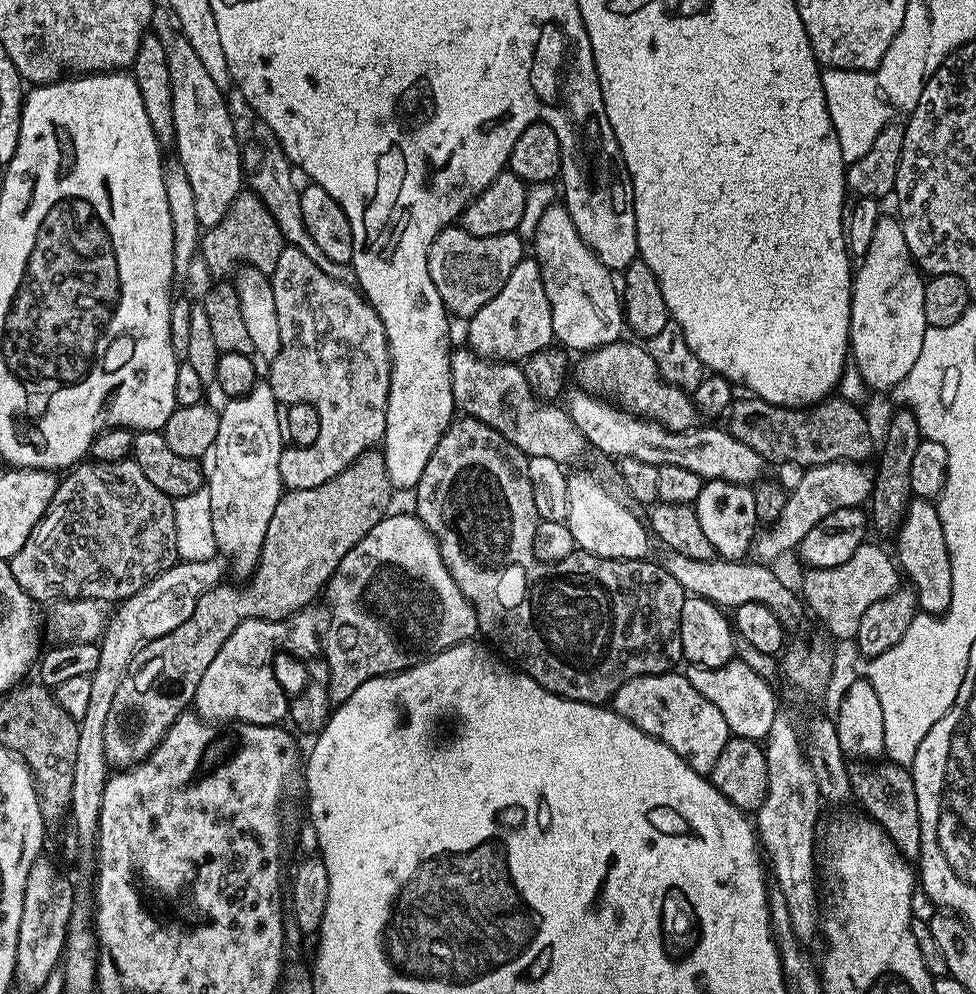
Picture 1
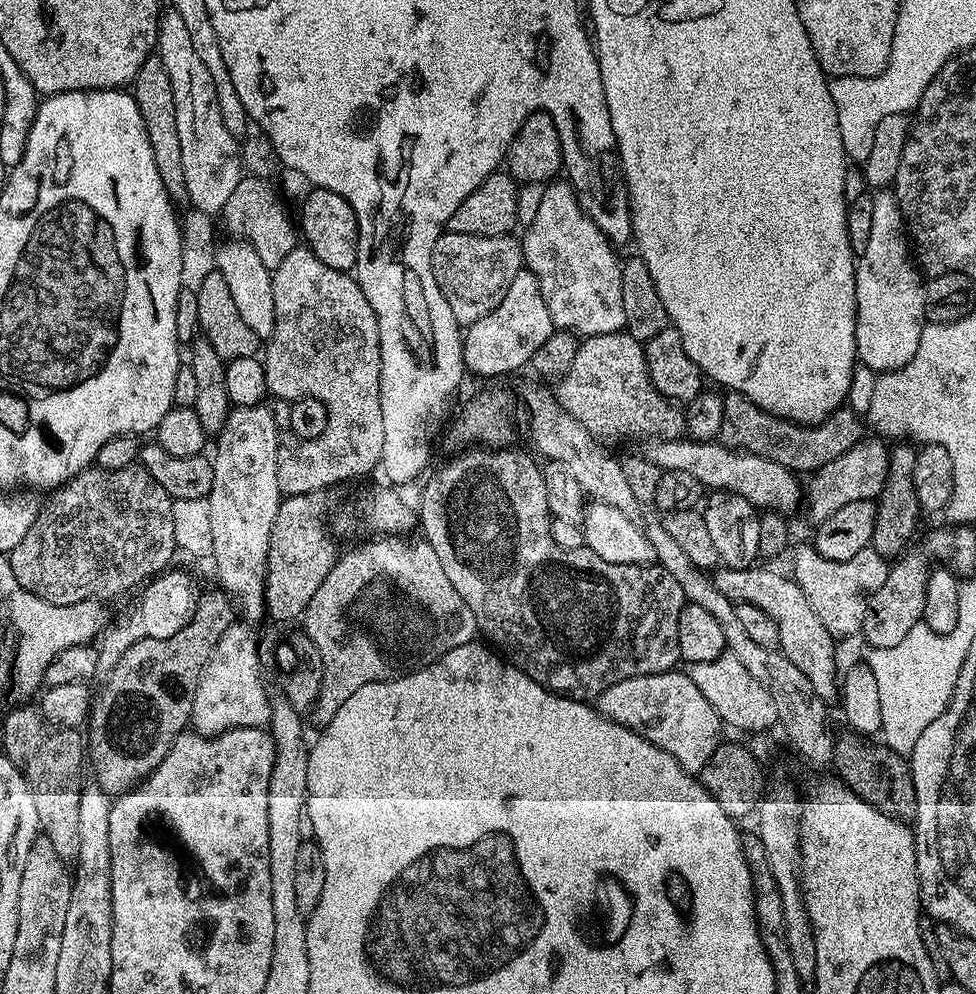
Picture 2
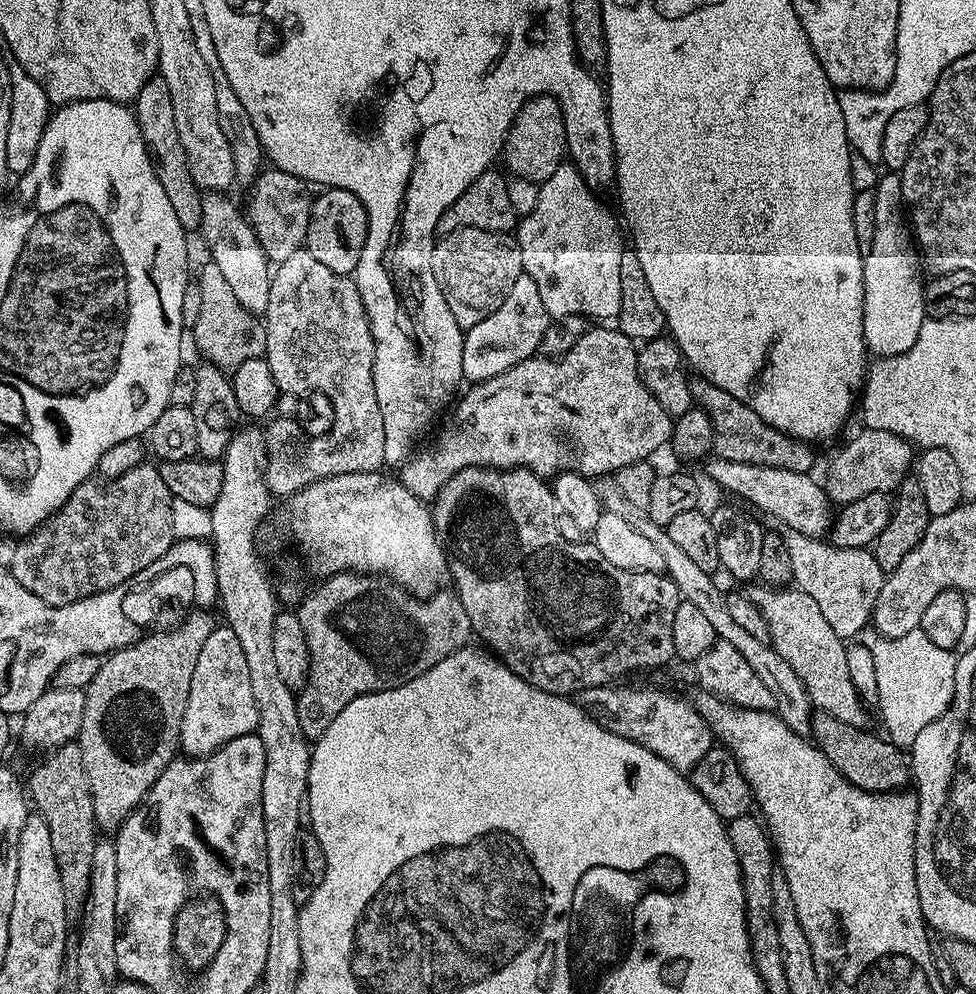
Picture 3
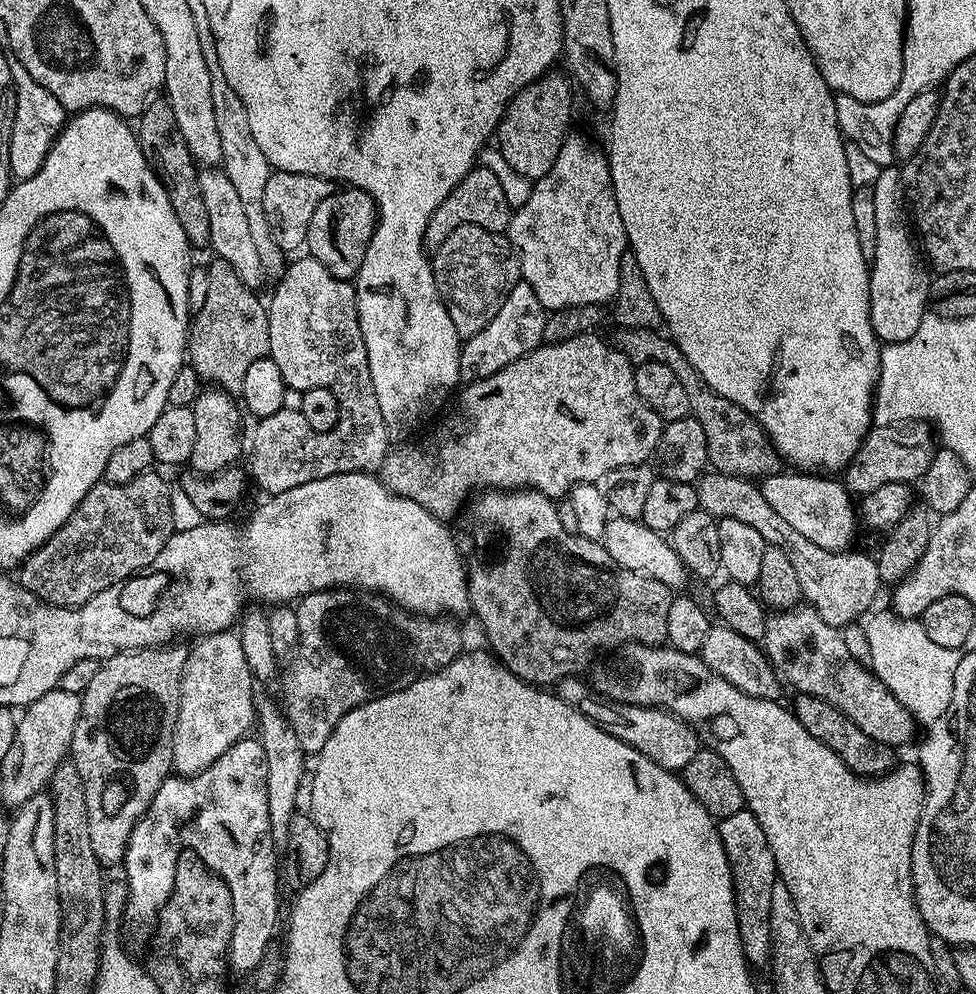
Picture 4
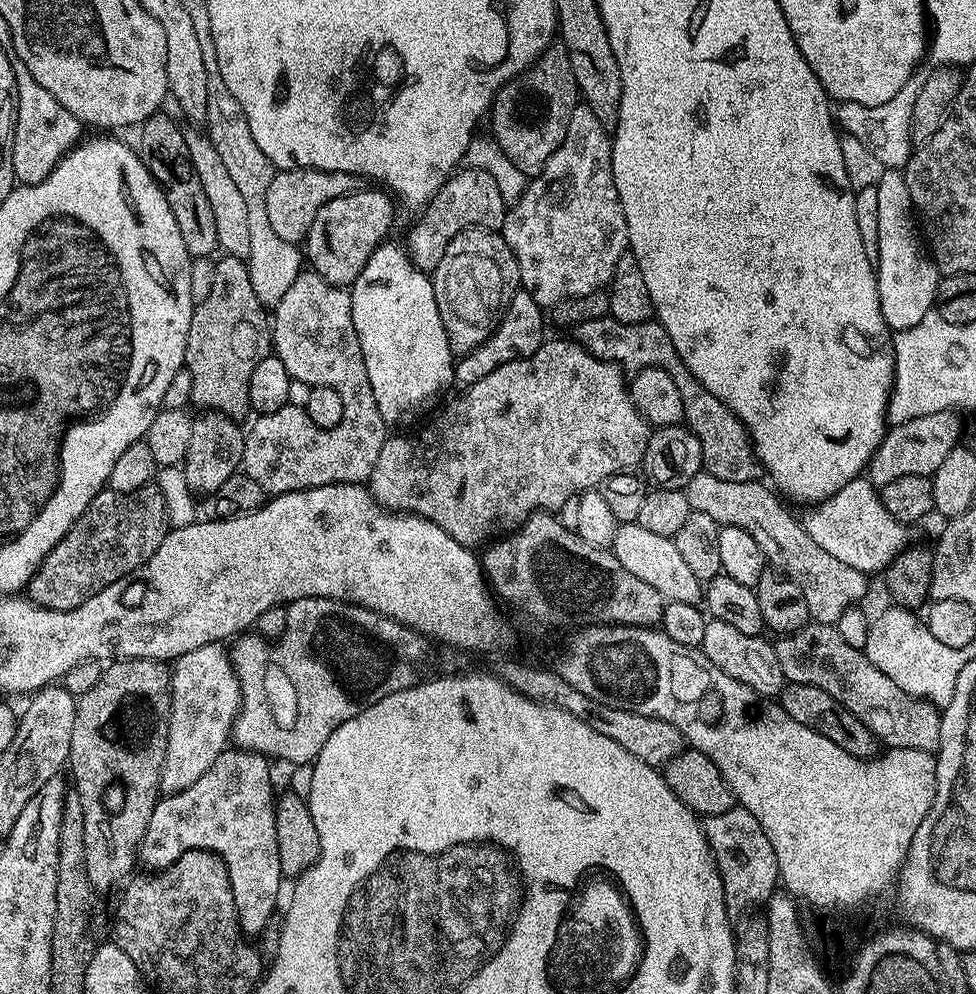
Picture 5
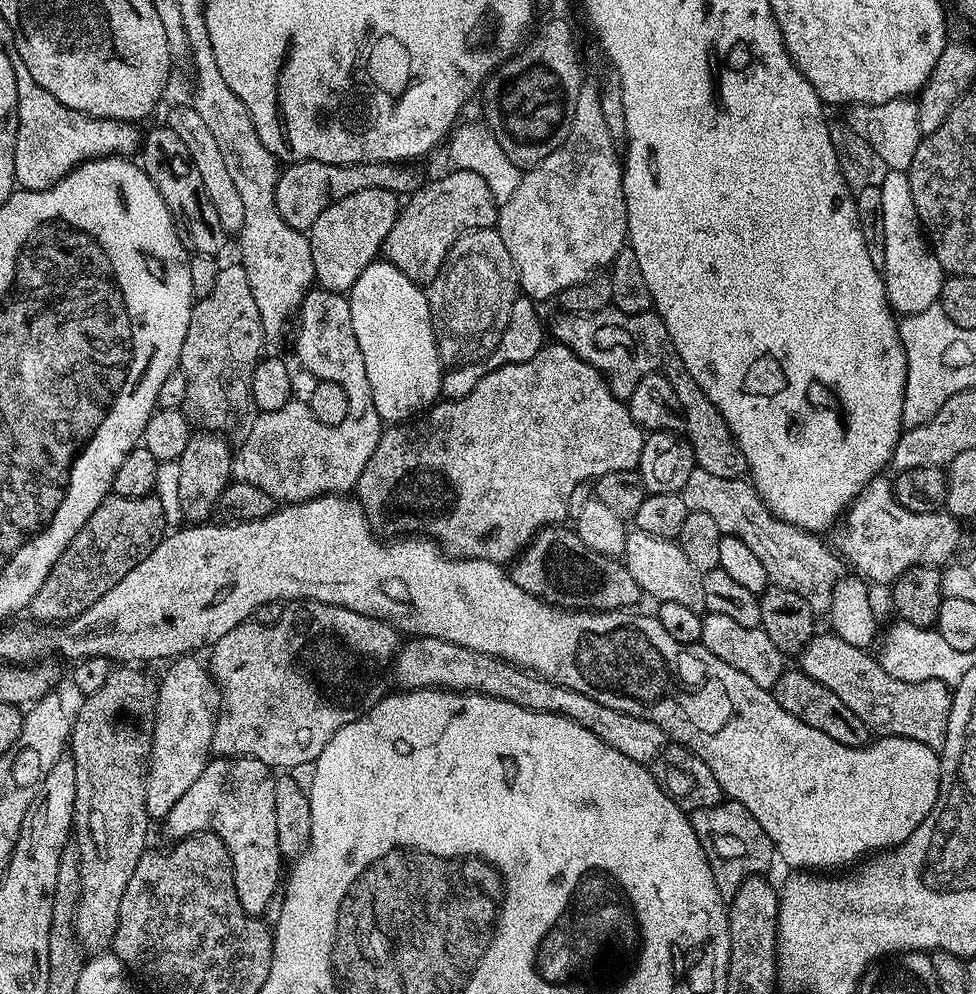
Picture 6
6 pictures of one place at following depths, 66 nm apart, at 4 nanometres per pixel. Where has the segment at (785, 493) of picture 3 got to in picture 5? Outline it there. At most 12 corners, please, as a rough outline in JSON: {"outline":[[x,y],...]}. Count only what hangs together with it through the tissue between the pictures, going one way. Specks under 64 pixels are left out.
{"outline":[[871,479],[802,516],[806,534],[852,572],[883,573],[905,525]]}

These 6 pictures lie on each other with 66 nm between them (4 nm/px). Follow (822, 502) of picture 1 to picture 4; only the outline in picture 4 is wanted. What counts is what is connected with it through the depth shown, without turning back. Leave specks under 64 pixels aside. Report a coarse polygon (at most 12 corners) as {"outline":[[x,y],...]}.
{"outline":[[927,423],[869,428],[842,483],[865,494],[919,481],[938,444]]}

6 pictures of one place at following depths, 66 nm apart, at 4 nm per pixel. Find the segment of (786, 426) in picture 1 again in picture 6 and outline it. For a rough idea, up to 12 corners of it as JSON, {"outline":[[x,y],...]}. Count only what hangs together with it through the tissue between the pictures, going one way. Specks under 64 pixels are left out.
{"outline":[[649,310],[560,314],[550,332],[618,399],[655,372],[684,411],[696,467],[739,480],[748,463]]}

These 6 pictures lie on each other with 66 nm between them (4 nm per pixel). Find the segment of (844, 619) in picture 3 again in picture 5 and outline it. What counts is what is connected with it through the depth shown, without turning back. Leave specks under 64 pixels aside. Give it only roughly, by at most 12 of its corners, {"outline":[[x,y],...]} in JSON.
{"outline":[[701,470],[692,511],[754,534],[793,580],[816,575],[809,609],[837,618],[869,577],[837,570],[764,482]]}

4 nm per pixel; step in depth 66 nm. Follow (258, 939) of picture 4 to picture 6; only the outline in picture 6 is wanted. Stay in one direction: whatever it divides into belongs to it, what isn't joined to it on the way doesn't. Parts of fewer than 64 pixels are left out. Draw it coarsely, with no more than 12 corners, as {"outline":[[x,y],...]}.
{"outline":[[212,758],[162,821],[222,838],[246,915],[282,888],[276,776]]}

